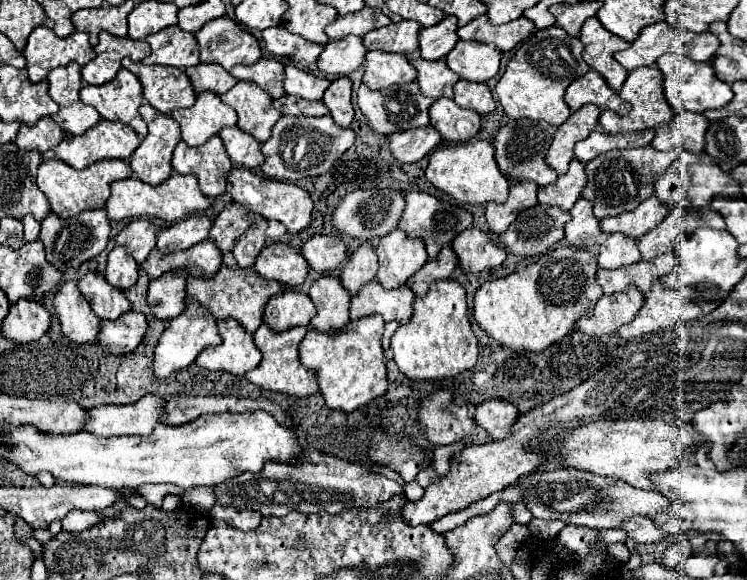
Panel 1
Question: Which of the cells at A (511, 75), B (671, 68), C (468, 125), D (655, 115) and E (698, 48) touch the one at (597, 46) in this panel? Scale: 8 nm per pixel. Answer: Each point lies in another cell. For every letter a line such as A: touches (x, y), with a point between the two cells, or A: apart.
A: touches (582, 55)
B: apart
C: apart
D: touches (623, 82)
E: touches (618, 61)

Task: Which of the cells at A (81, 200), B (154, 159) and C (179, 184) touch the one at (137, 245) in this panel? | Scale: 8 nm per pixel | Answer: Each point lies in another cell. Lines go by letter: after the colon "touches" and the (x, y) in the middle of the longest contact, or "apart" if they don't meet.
A: apart
B: apart
C: touches (140, 217)

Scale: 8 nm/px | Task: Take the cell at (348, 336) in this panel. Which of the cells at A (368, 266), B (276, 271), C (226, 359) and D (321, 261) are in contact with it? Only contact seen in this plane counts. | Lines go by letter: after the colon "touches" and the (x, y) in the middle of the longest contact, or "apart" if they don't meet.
A: apart
B: apart
C: apart
D: apart

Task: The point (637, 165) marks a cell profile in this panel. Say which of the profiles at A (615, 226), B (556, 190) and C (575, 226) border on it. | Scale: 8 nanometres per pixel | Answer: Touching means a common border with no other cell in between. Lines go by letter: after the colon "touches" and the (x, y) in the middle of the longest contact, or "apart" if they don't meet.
A: touches (627, 211)
B: touches (586, 178)
C: touches (592, 207)

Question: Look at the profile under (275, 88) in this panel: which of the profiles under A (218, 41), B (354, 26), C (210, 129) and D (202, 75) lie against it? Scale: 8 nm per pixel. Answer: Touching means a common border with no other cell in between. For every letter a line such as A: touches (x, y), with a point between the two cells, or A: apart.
A: touches (245, 64)
B: apart
C: apart
D: touches (232, 76)

